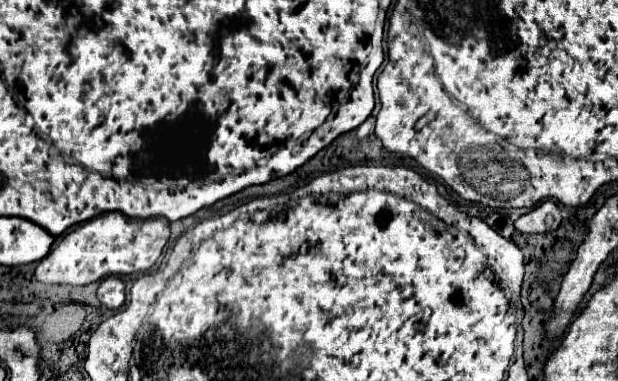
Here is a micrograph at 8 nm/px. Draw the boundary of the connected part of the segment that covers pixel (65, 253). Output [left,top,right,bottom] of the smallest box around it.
[35,212,169,286]

